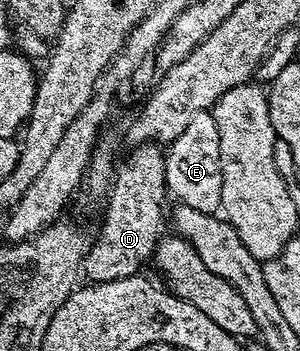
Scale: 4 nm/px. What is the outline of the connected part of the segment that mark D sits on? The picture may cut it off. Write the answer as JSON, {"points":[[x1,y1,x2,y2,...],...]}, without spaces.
{"points":[[136,144,130,149,127,161,118,165,106,201,107,214,99,228,99,237,94,237,88,247,87,257,81,269,92,284,113,282,129,278,140,271,143,263,150,261,164,235,163,196,167,191,167,157,160,145]]}

